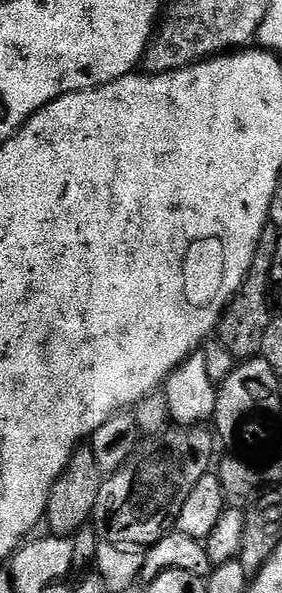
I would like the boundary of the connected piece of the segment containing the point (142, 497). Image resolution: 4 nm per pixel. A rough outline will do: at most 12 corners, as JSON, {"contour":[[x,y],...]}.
{"contour":[[172,425],[101,482],[101,540],[147,549],[209,474],[213,432]]}

